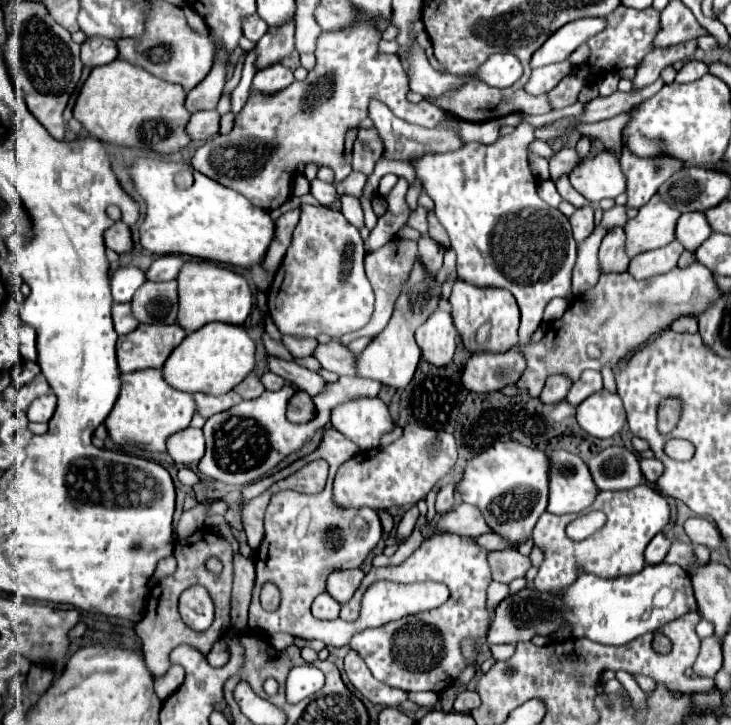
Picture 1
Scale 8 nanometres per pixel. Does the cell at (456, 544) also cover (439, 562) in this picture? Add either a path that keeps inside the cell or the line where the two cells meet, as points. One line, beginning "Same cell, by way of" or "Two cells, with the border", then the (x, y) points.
Same cell, by way of (450, 555)

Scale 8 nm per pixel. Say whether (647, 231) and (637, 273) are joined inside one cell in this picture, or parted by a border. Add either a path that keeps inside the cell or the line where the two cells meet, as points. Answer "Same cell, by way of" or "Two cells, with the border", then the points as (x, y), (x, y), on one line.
Two cells, with the border (631, 260), (640, 253), (645, 253), (646, 251), (651, 251), (654, 249), (665, 247), (666, 245), (669, 245), (672, 241), (675, 240)

